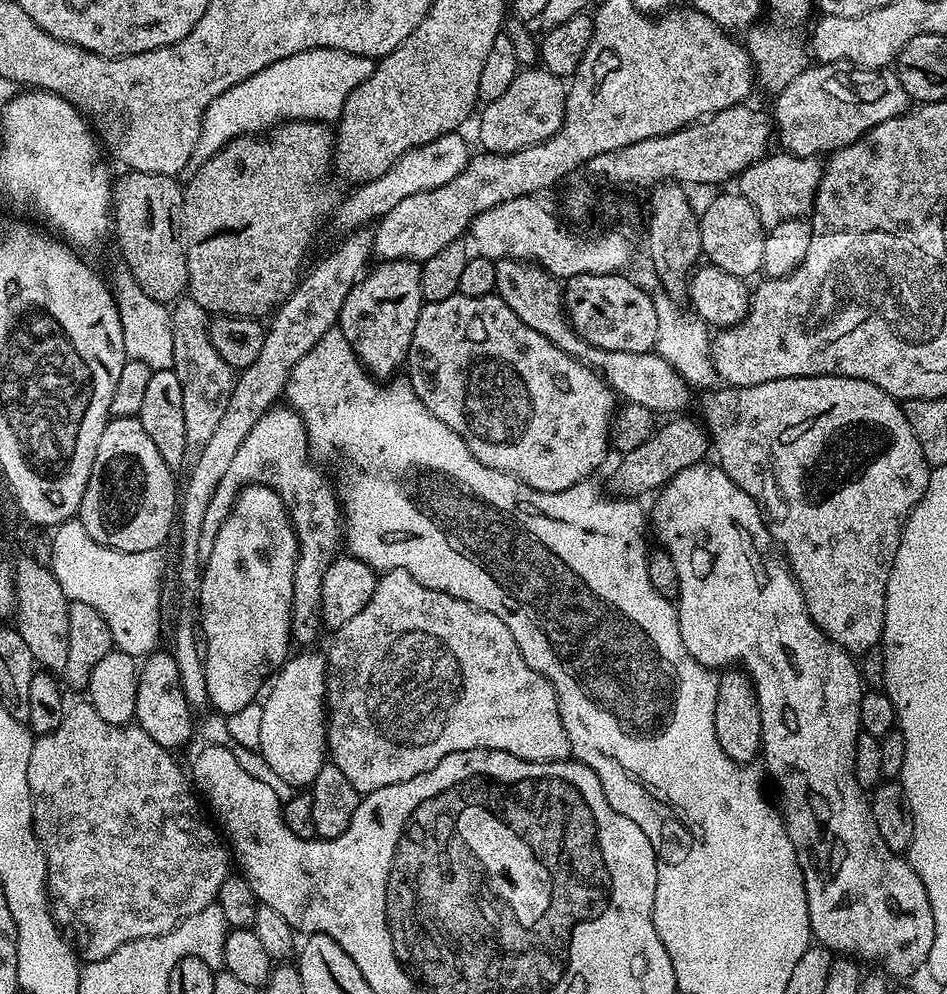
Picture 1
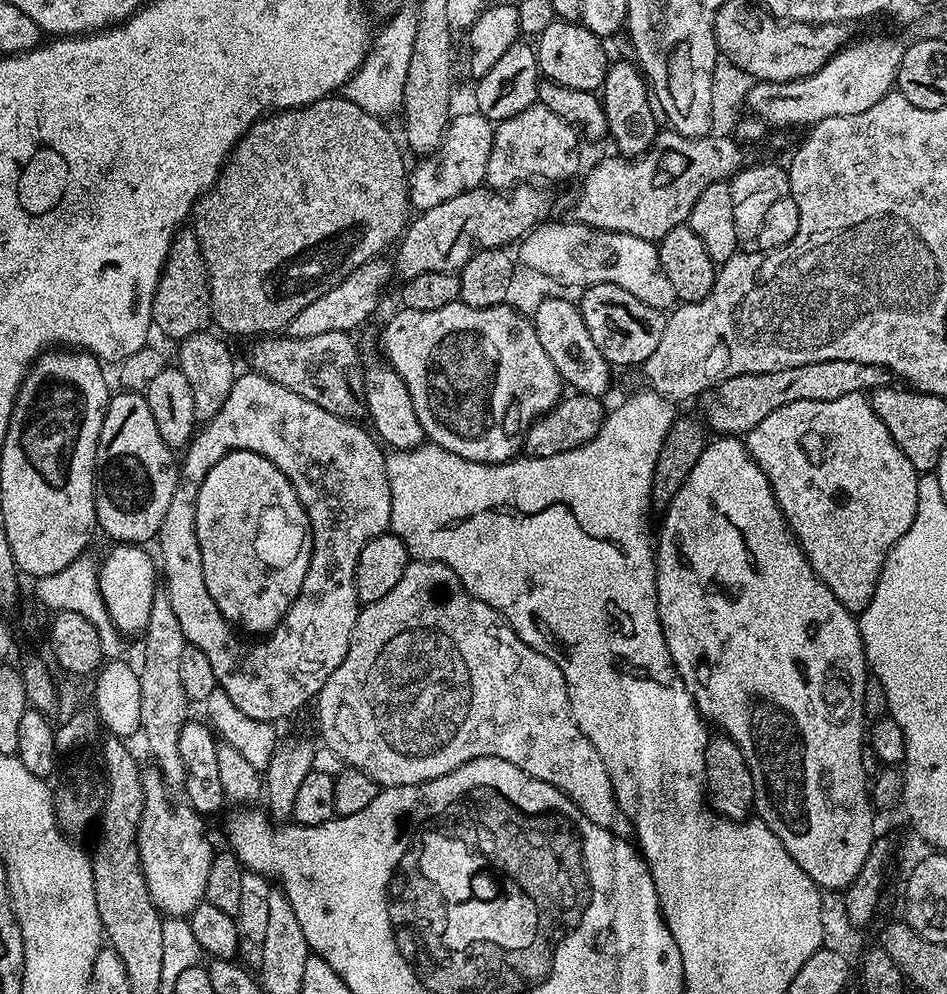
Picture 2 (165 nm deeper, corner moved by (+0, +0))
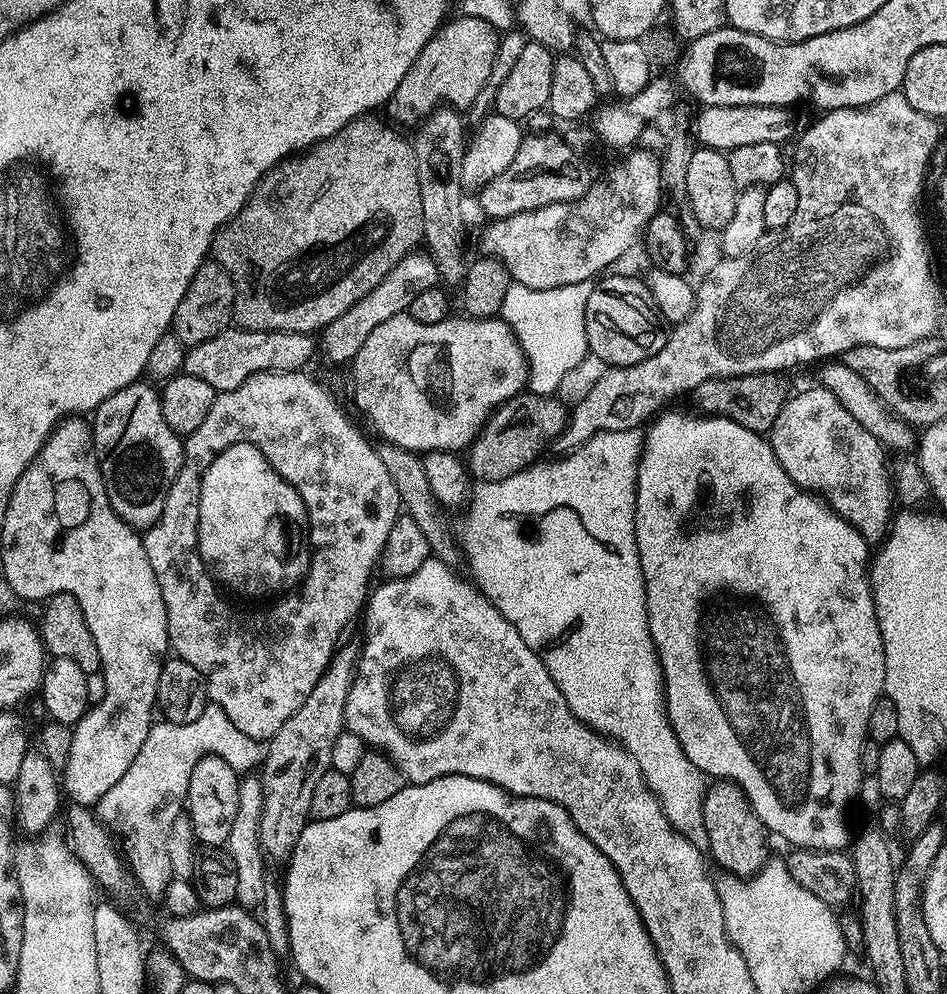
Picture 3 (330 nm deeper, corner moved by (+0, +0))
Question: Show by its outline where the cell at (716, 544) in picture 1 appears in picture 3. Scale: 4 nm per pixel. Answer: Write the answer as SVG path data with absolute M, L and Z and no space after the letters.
M661 411L647 425L647 428L649 428L644 436L644 450L640 453L640 465L636 475L636 513L634 514L634 534L638 546L638 558L644 575L644 589L648 599L648 625L650 626L650 634L656 647L656 653L660 659L660 668L664 672L664 702L668 706L668 721L686 754L686 758L690 758L690 762L694 762L696 769L704 773L705 777L723 778L735 782L746 794L746 798L752 804L752 809L758 814L758 818L762 818L765 828L773 837L781 836L782 839L789 840L792 846L796 848L812 848L816 852L839 852L847 849L850 844L850 836L848 840L848 807L851 806L852 799L860 792L860 780L862 781L860 751L868 735L867 719L875 700L884 691L882 634L878 626L876 607L872 601L872 589L866 579L865 565L870 560L870 552L868 556L869 541L864 539L863 534L853 524L846 522L836 512L832 511L823 500L798 487L790 478L790 474L786 474L786 470L782 470L771 443L761 433L746 430L746 426L721 416L708 416L707 418L700 418L704 420L695 420L692 416L683 416L680 412L672 411Z

